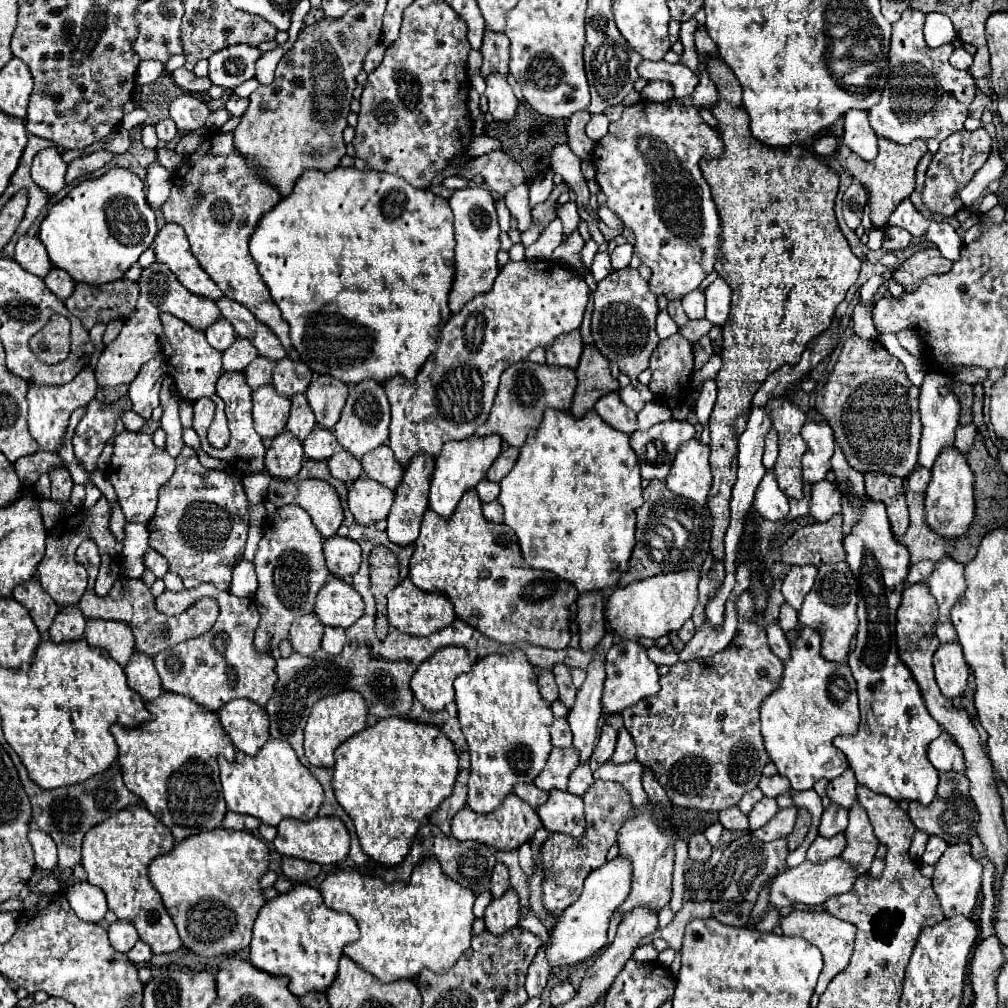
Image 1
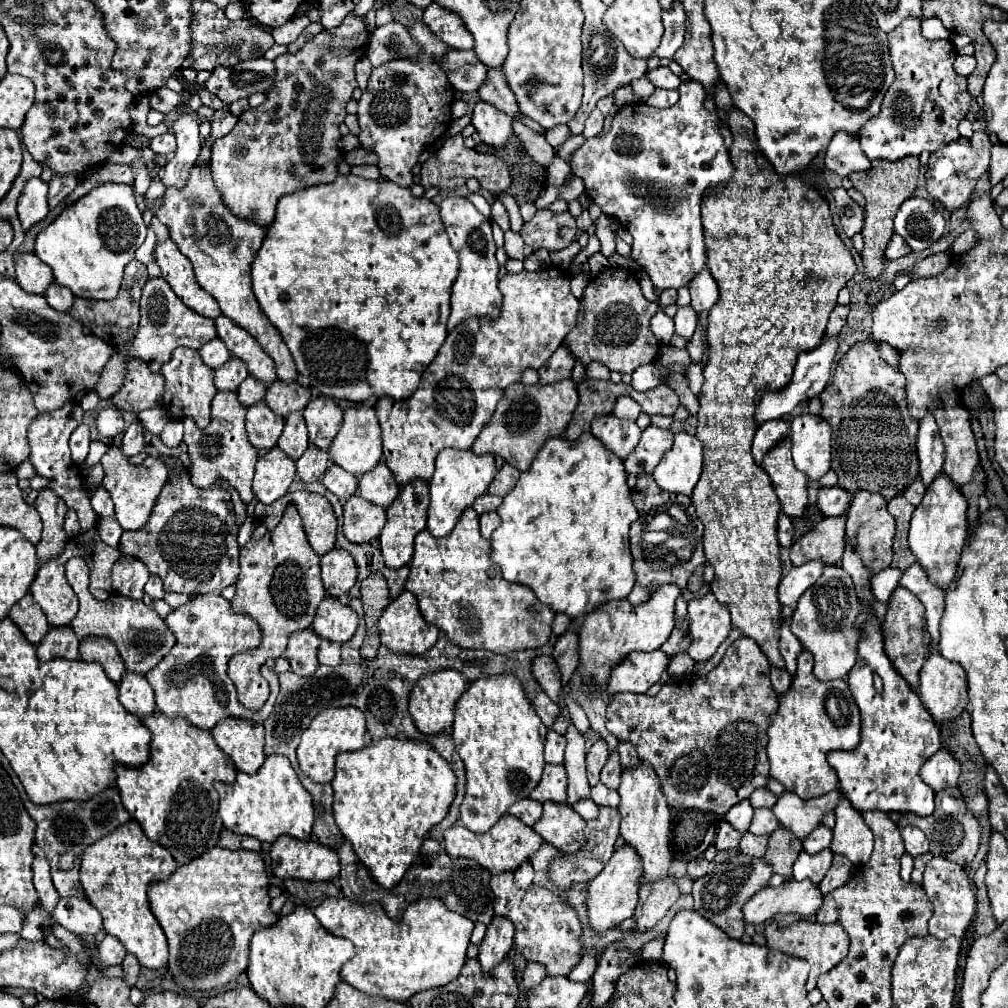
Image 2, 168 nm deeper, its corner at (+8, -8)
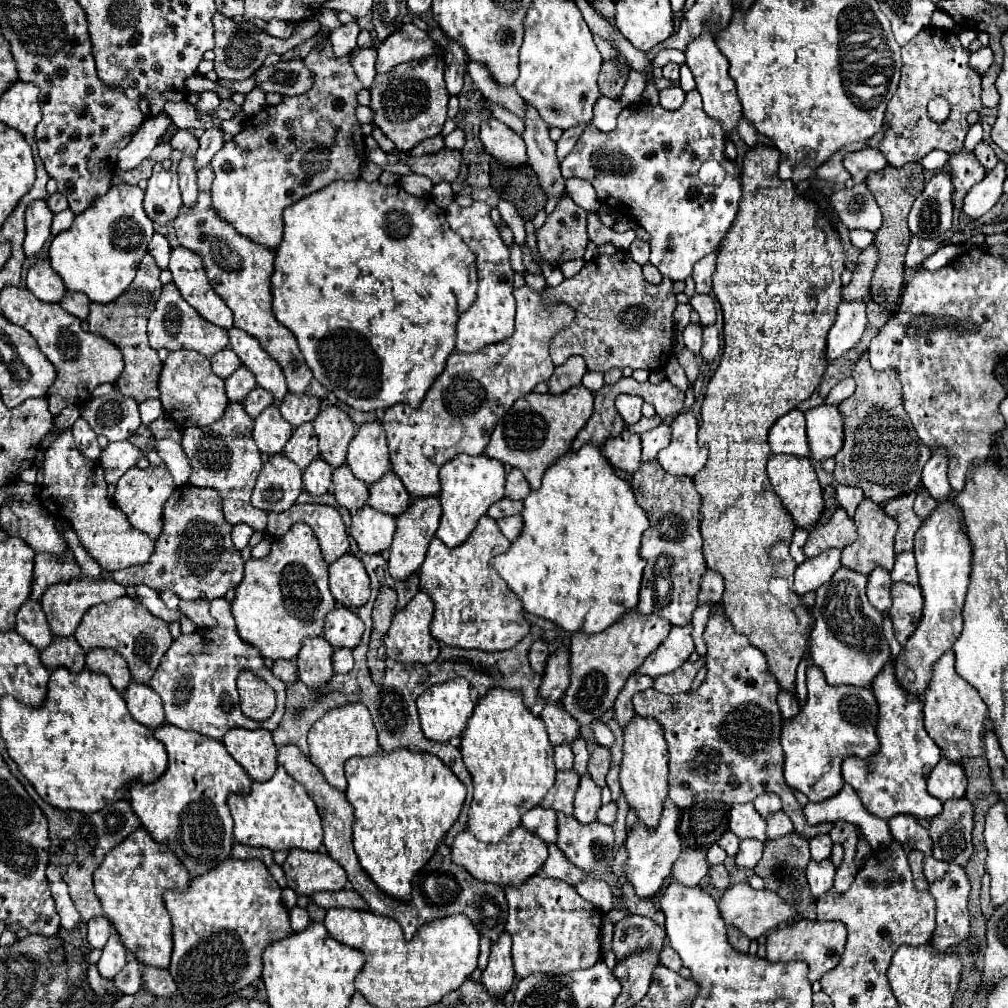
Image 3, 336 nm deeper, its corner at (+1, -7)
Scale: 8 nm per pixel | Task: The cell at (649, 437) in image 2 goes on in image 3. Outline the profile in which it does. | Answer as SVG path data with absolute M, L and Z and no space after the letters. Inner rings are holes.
M660 423L658 427L646 431L640 435L640 441L642 441L642 461L652 461L656 459L658 451L668 447L670 443L670 427L666 423Z

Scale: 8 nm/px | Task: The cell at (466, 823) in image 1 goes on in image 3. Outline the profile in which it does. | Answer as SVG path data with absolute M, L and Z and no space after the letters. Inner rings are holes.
M516 827L502 843L482 843L470 831L458 833L452 843L452 863L464 867L474 879L498 887L516 887L524 883L542 869L546 857L548 845L524 827Z

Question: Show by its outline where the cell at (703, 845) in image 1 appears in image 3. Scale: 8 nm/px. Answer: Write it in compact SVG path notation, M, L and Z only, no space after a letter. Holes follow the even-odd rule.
M712 865L710 879L716 889L728 889L728 885L730 885L730 877L728 877L728 871L724 865Z

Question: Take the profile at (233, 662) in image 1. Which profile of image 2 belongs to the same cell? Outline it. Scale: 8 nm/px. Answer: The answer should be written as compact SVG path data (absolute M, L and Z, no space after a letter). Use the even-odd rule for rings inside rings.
M203 594L203 596L193 596L187 604L171 610L165 618L167 626L175 632L177 644L175 648L153 668L145 674L147 682L155 690L155 700L157 700L157 710L167 714L167 716L183 716L187 718L193 726L199 726L203 730L211 730L217 722L225 718L245 718L253 722L263 722L275 704L277 692L279 692L279 680L275 670L263 666L261 674L271 686L271 694L267 702L263 704L261 710L253 712L247 710L239 700L237 700L237 690L231 678L227 676L227 664L229 660L245 650L255 648L261 642L261 628L245 612L235 612L231 602L225 600L223 596L215 594ZM175 674L187 674L187 680L175 682Z

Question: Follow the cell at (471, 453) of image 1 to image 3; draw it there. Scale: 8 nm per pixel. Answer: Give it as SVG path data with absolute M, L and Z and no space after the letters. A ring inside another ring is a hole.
M458 455L450 463L446 463L440 469L440 503L442 503L442 519L440 527L436 531L436 537L444 541L446 547L458 547L468 539L468 535L476 529L478 519L488 513L488 507L504 497L504 465L500 461L494 461L486 455L480 457L468 457Z

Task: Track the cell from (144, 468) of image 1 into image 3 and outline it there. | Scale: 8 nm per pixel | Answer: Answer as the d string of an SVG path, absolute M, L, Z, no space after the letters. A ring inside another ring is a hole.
M134 465L118 479L114 501L126 513L126 517L132 523L134 529L146 533L150 539L156 541L160 531L162 531L164 505L166 505L168 497L174 493L174 489L176 489L176 483L172 481L172 475L168 473L168 469L154 467L154 465L148 465L146 469L140 469L140 467Z

